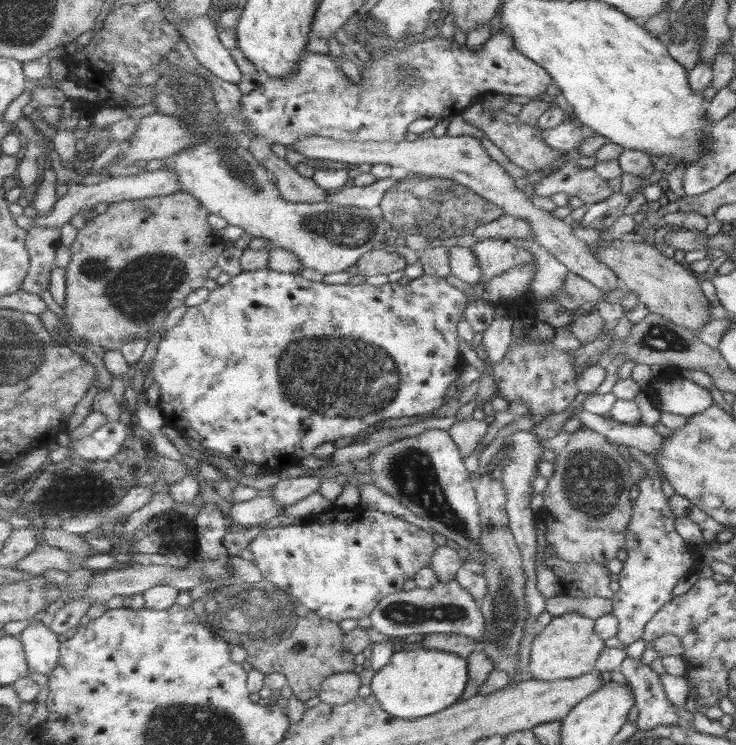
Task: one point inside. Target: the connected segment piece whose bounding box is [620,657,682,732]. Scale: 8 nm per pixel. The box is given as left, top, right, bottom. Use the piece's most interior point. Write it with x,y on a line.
653,709

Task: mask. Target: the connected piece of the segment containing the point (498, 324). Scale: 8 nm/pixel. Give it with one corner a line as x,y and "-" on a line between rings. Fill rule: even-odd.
498,315
484,332
482,342
490,364
501,362
509,351
513,342
513,322
513,318

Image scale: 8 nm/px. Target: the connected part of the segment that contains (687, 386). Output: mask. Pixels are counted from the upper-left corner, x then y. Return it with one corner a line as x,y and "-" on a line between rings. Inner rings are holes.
686,378
661,380
657,384
657,402
659,410
684,417
699,414
713,403
705,387

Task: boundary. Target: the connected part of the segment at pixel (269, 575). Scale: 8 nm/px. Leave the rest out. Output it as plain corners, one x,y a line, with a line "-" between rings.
357,506
351,509
331,507
315,518
298,524
263,529
250,542
249,549
265,581
287,590
319,616
340,623
342,620
370,617
379,601
403,590
407,580
414,579
421,569
431,566
438,545
433,540
433,533
417,524
407,522
391,512
363,512
363,508

